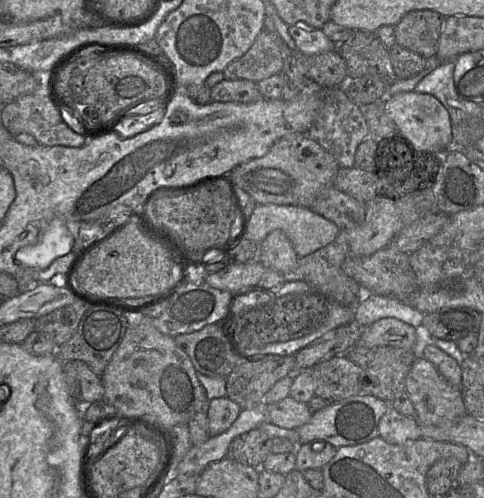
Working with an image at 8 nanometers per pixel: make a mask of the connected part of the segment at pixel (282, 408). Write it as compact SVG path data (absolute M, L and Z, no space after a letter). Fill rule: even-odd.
M291 396L267 406L270 422L286 429L297 430L312 417L308 404L297 401Z

